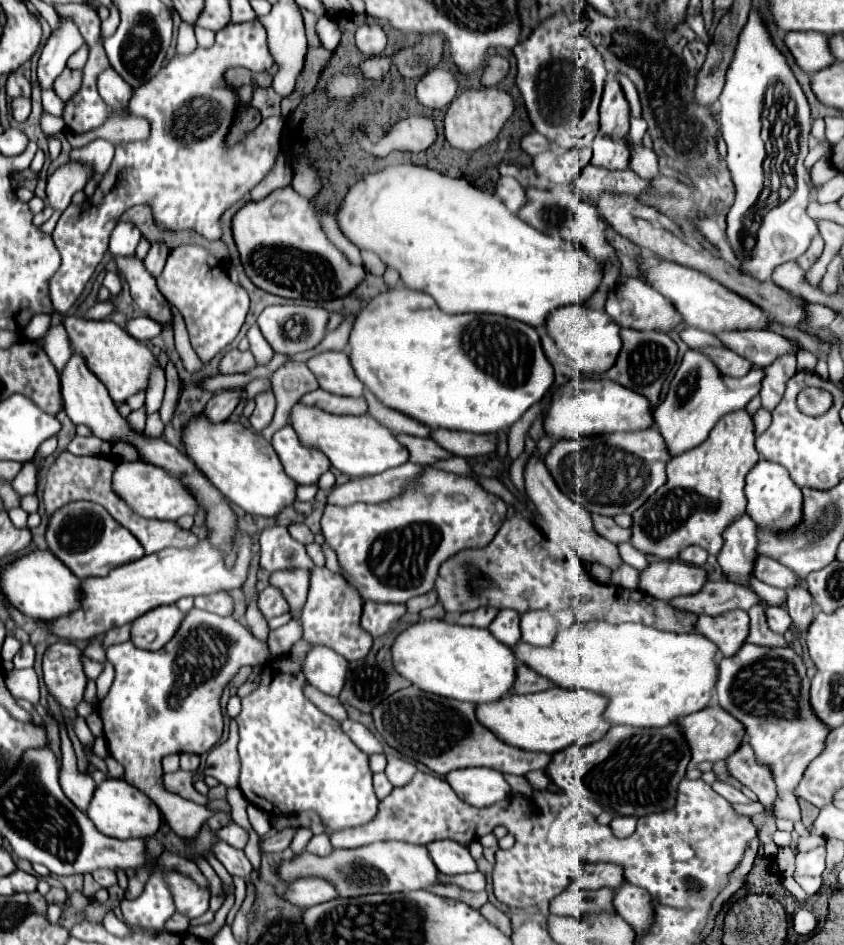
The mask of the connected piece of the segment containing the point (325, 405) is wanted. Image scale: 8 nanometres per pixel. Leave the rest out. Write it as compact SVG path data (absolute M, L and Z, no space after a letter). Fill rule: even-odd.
M314 390L308 392L300 402L310 404L310 406L318 406L326 412L332 414L366 414L368 412L368 402L364 396L360 398L350 398L350 396L334 396L326 390Z

